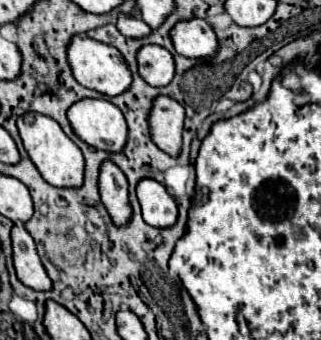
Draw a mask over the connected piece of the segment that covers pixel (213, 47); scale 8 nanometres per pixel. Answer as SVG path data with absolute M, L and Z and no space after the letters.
M205 19L181 21L171 29L171 39L175 51L183 57L193 59L211 59L219 51L219 41L215 31L207 25Z

